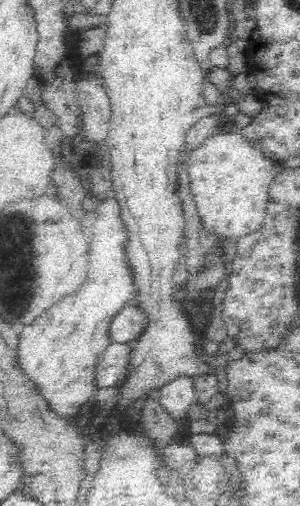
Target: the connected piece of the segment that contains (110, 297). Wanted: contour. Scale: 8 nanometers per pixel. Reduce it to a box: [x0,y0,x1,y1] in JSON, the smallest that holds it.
[19,190,138,419]

